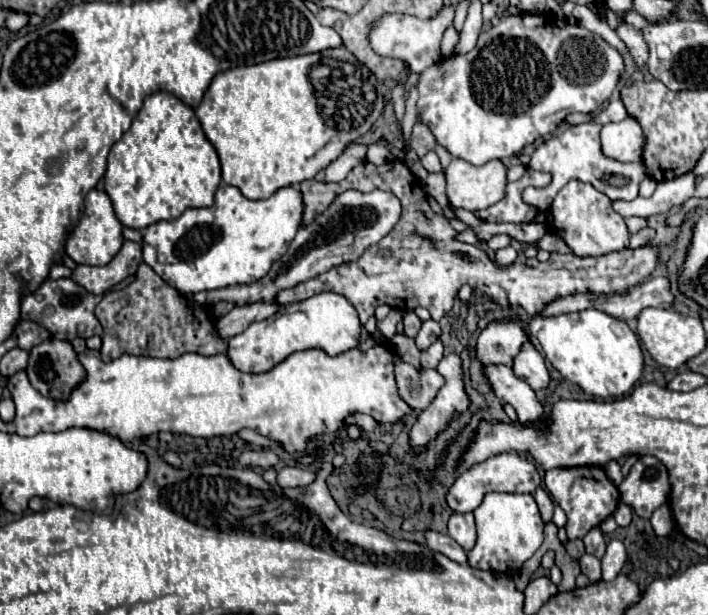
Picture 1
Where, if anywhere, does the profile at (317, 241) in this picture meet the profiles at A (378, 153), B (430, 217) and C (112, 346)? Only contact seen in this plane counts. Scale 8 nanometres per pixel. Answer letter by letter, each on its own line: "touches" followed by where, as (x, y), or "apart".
A: apart
B: touches (362, 192)
C: touches (200, 304)

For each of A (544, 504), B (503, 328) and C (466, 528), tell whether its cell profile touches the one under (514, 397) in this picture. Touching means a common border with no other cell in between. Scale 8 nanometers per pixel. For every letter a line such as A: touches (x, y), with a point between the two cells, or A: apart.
A: apart
B: touches (497, 363)
C: apart

